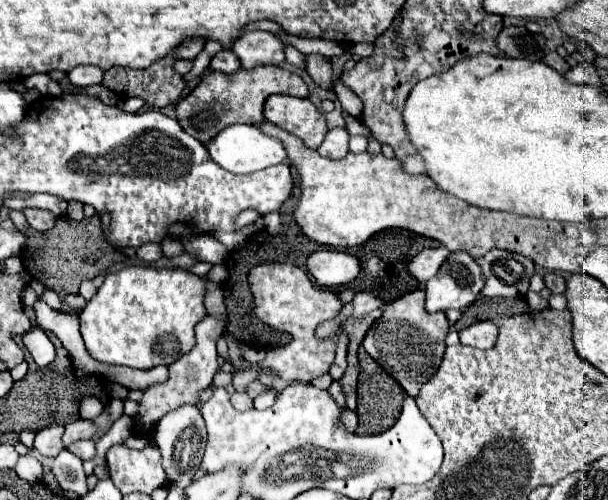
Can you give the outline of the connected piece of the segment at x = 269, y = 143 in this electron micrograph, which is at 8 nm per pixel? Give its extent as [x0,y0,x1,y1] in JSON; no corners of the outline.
[206,125,286,175]

